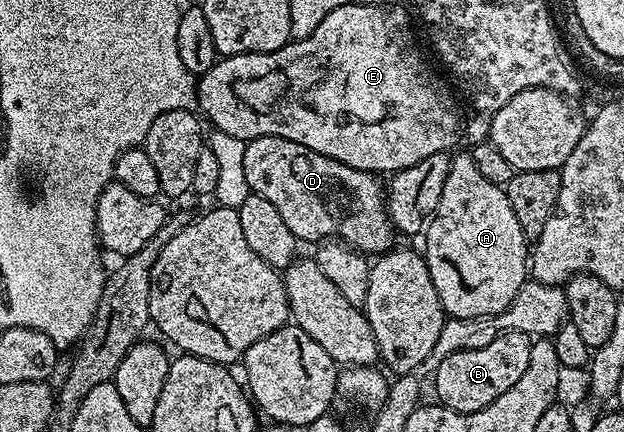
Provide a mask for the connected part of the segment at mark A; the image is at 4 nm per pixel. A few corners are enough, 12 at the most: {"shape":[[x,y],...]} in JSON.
{"shape":[[452,156],[422,255],[451,318],[529,279],[508,193]]}

